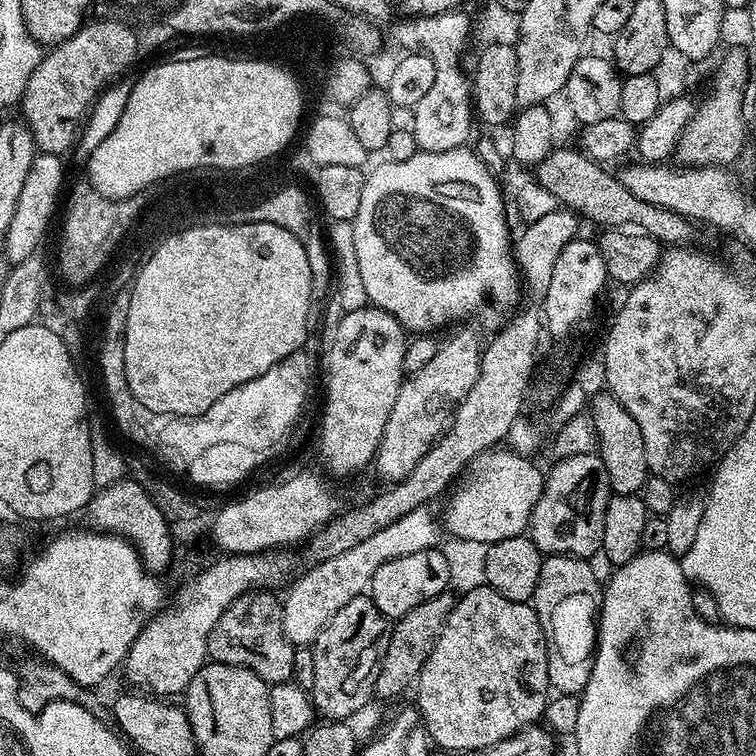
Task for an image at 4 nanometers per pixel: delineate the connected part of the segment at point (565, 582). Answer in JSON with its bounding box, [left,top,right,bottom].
[530,555,602,697]

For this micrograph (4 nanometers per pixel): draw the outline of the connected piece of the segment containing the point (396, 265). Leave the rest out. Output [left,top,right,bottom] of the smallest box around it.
[351,146,522,333]

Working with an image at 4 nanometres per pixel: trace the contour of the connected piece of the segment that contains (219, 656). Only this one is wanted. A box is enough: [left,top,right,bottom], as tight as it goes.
[208,590,296,686]

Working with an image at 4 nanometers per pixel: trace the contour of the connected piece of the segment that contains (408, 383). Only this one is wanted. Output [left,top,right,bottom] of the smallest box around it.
[374,326,484,486]

